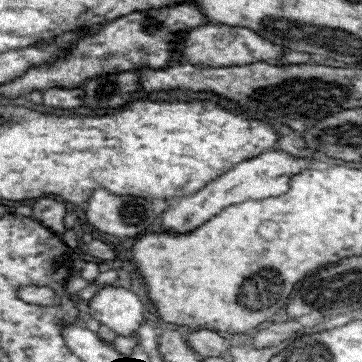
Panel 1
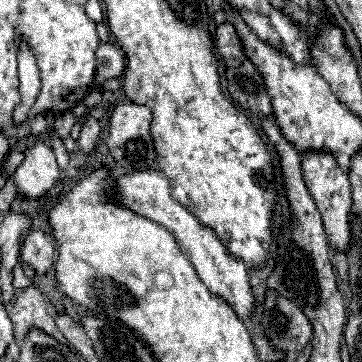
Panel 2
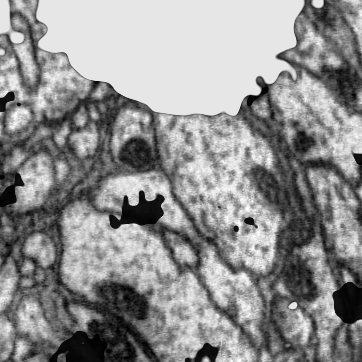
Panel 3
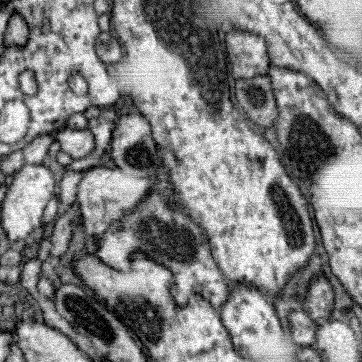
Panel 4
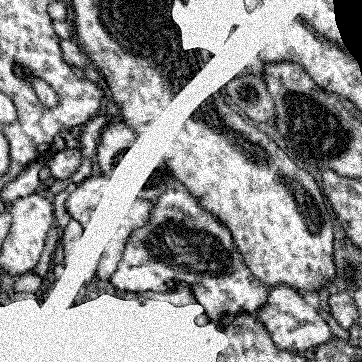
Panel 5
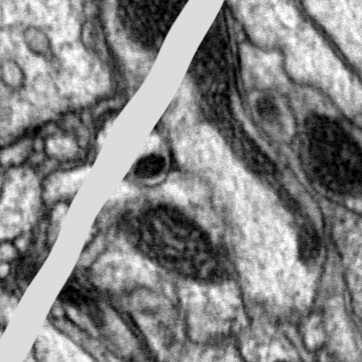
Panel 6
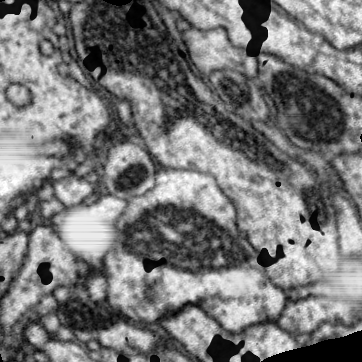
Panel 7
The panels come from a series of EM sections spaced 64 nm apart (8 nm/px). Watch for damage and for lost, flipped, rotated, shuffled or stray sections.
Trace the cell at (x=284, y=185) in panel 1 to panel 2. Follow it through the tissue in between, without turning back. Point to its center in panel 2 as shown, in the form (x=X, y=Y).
(x=148, y=193)

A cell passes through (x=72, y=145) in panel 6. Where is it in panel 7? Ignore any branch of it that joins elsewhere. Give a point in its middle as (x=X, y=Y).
(x=72, y=191)

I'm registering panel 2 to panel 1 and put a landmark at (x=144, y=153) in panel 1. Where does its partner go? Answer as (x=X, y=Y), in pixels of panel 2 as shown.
(x=196, y=137)

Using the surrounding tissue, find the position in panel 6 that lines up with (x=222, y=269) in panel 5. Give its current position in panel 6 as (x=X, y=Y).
(x=206, y=270)

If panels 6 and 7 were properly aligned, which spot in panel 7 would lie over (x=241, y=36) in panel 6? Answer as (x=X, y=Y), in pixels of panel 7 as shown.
(x=180, y=23)

